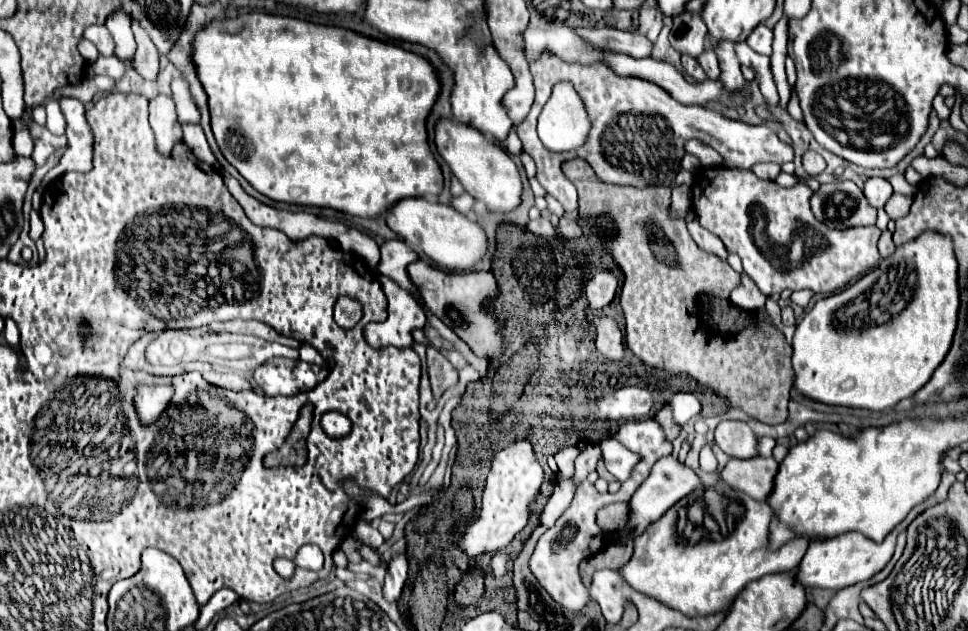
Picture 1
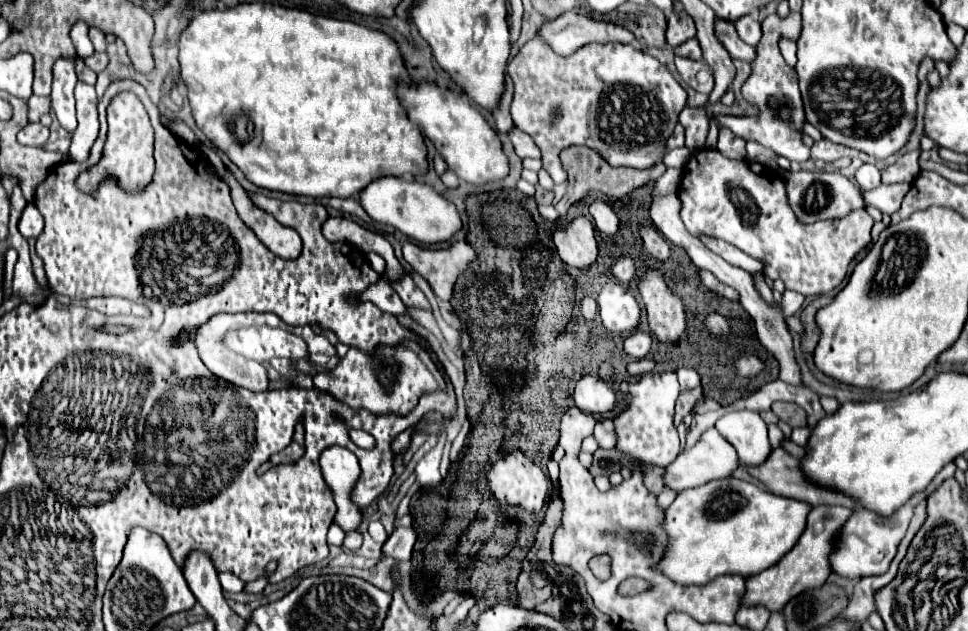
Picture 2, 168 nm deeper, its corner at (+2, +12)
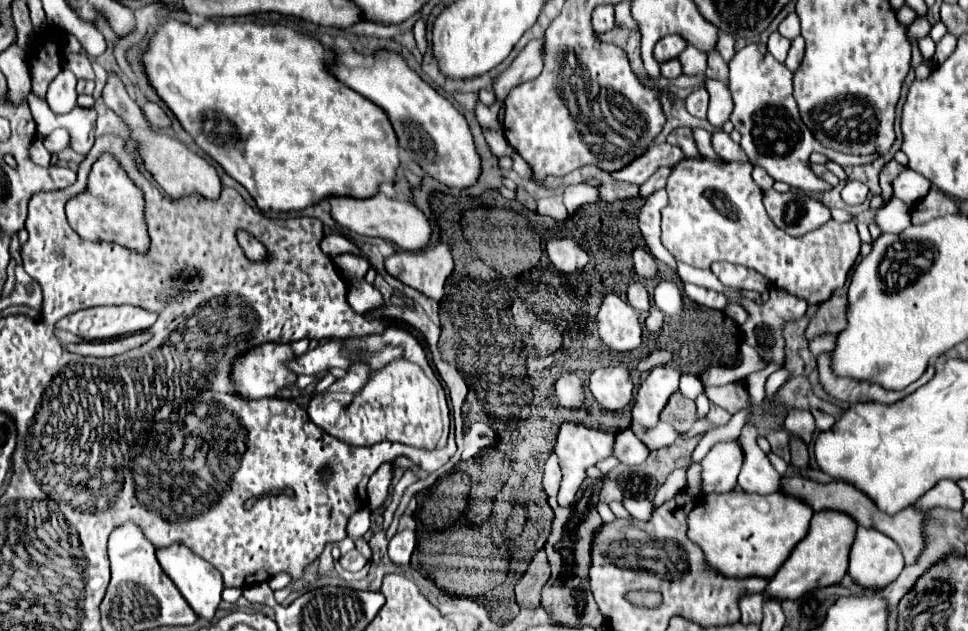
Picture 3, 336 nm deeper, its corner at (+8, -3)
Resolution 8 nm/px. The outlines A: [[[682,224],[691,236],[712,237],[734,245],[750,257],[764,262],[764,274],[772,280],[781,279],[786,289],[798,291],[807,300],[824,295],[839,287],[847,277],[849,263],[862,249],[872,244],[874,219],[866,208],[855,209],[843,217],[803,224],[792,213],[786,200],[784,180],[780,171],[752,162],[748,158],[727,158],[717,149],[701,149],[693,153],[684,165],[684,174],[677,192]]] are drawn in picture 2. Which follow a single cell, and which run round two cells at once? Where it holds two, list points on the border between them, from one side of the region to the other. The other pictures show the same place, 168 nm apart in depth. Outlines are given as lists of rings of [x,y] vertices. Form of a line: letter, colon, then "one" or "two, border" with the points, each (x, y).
A: one

